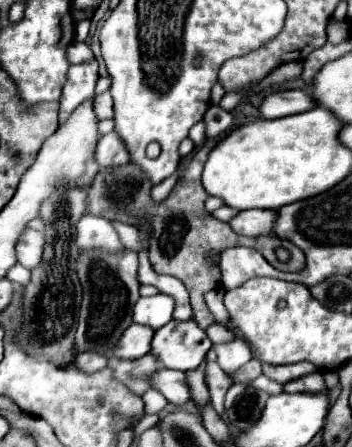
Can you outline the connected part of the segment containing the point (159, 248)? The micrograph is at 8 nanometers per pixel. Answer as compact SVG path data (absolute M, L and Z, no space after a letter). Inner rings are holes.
M286 63L280 65L278 69L274 69L266 79L262 79L254 89L248 89L244 93L244 99L232 109L234 115L234 125L230 129L226 129L222 135L212 137L204 143L204 147L194 155L194 159L190 161L190 165L186 167L184 175L178 179L178 183L174 185L174 189L170 191L170 195L156 203L150 195L150 189L154 187L148 179L148 175L144 175L144 171L140 169L140 165L136 163L126 163L124 167L108 167L108 171L98 171L98 175L92 181L92 199L90 199L90 207L94 215L106 217L110 221L122 221L122 223L136 223L136 215L140 219L146 219L148 227L148 243L150 243L150 263L152 269L158 273L166 273L166 275L174 275L178 277L190 297L192 297L192 309L194 309L194 319L196 323L206 329L210 323L214 323L212 313L206 307L204 301L204 293L216 289L220 285L220 269L216 263L210 263L210 251L222 251L226 247L236 247L236 245L246 245L246 247L254 247L256 251L260 251L270 263L272 267L280 269L280 271L302 271L304 269L304 253L290 241L278 239L278 237L244 237L232 231L232 227L228 227L228 223L222 223L218 219L214 219L206 209L204 209L204 201L208 197L208 193L204 191L202 183L200 183L200 175L202 175L202 167L208 159L208 153L216 147L216 143L220 143L234 127L238 127L244 119L242 113L242 105L246 105L250 101L250 97L264 93L266 89L278 87L284 81L292 81L296 77L300 77L302 73L302 63ZM284 245L290 251L290 261L288 263L280 263L274 255L274 249Z

